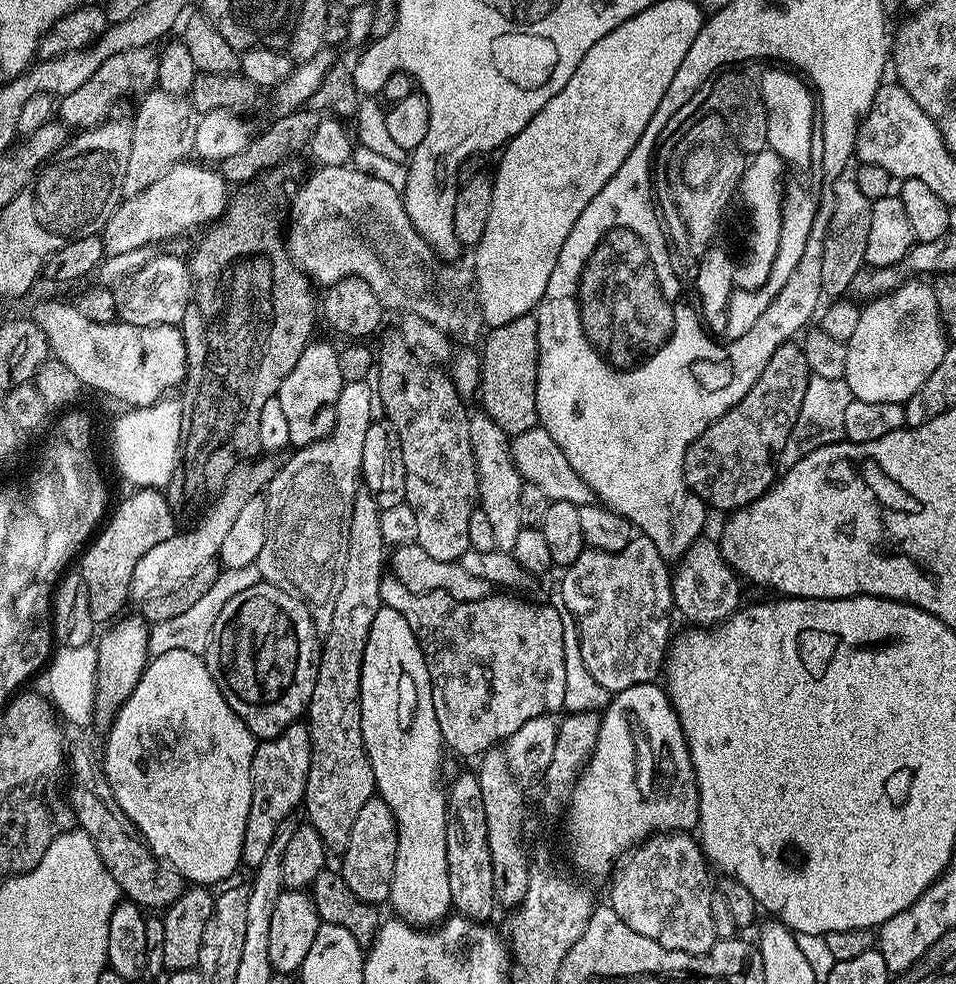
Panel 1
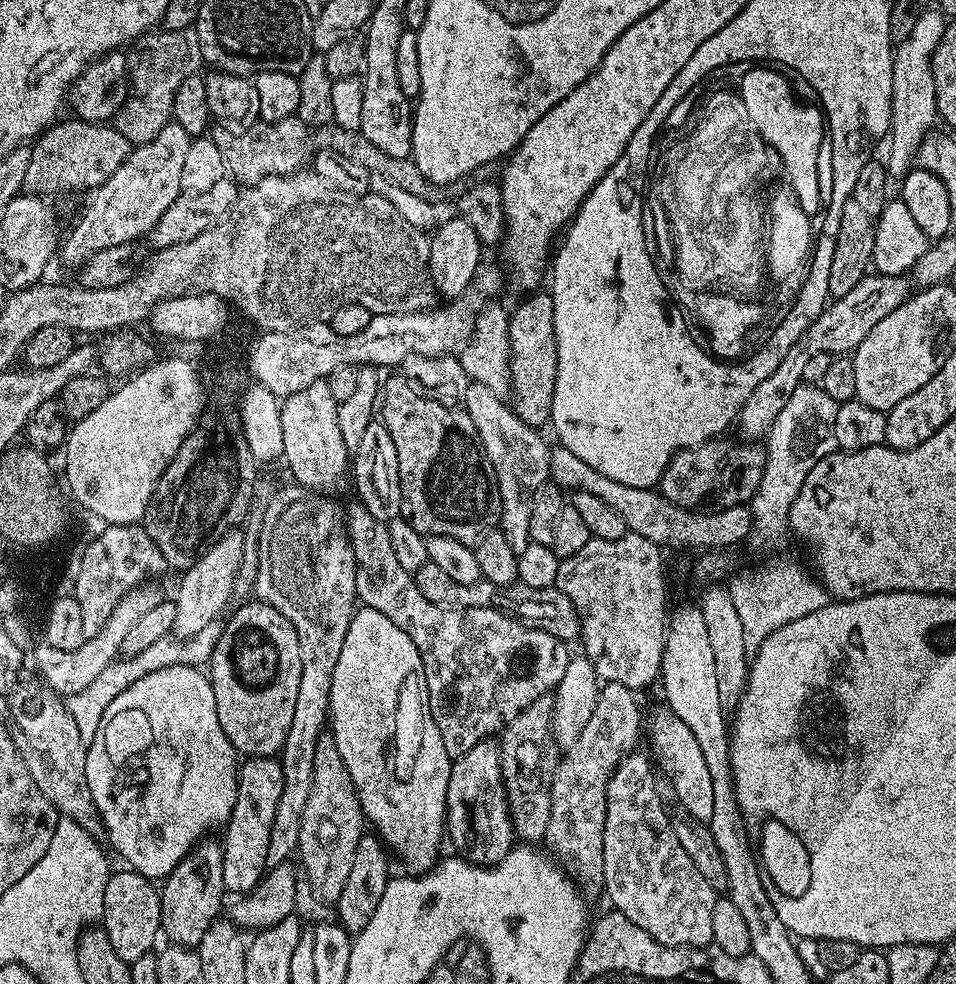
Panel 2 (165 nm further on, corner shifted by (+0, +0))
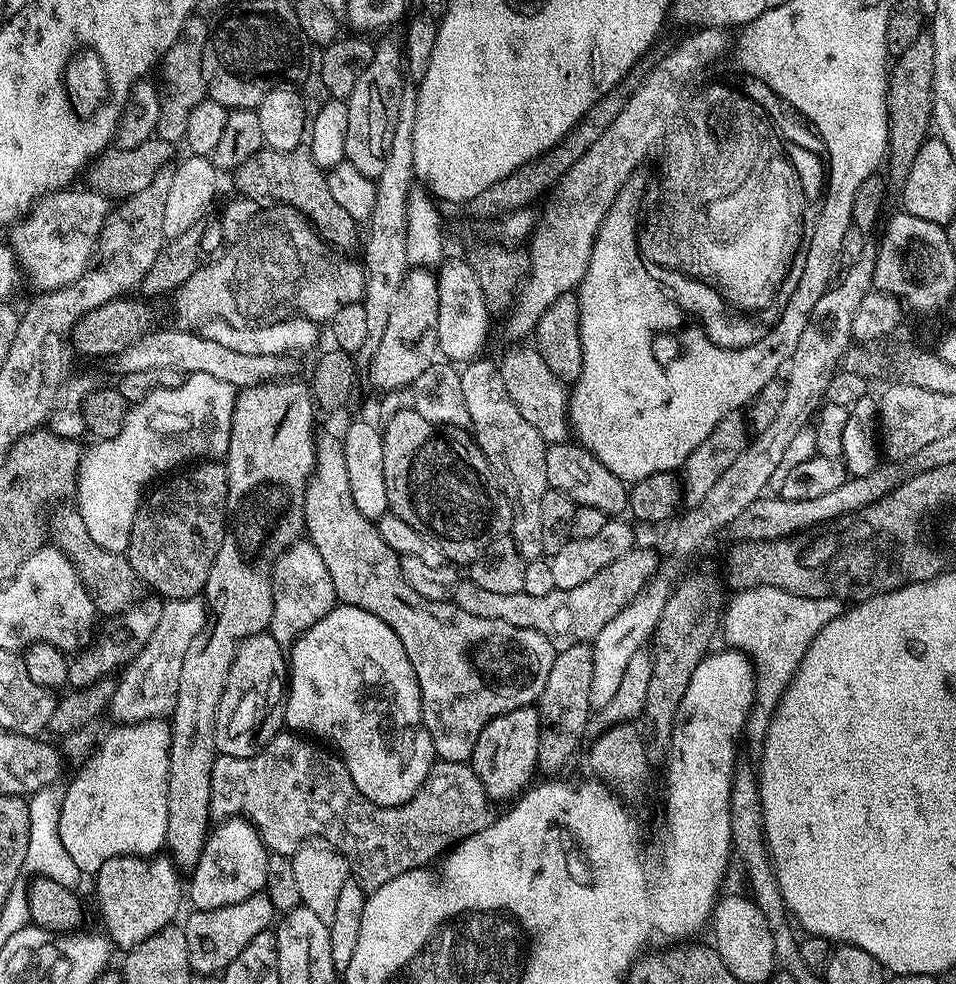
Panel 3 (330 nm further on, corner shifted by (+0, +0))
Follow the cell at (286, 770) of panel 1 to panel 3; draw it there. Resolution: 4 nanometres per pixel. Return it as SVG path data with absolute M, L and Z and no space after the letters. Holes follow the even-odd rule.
M243 818L224 820L216 827L204 843L195 867L190 870L192 881L186 884L187 899L188 896L192 899L191 907L197 912L222 910L222 906L234 906L234 902L246 902L246 898L264 892L266 862L270 853L258 830Z

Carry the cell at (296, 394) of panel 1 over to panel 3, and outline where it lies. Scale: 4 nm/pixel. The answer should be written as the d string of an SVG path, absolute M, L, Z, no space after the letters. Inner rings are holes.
M321 435L316 441L316 465L306 486L304 530L318 554L322 554L326 570L330 570L330 582L334 582L337 601L358 606L358 610L366 610L382 618L382 622L398 634L402 650L406 650L406 658L410 658L410 666L414 666L414 674L418 678L422 718L432 739L433 753L439 759L459 764L471 761L478 734L482 734L486 722L498 718L498 714L526 708L539 701L546 686L546 677L550 675L550 666L554 666L557 649L545 636L538 634L538 630L510 626L510 622L501 620L478 618L474 614L466 614L466 610L454 602L422 598L422 594L416 593L407 584L406 578L402 578L400 557L390 550L390 546L386 546L386 542L382 542L382 534L378 534L375 523L366 519L358 506L354 506L350 478L346 474L344 442L339 435Z

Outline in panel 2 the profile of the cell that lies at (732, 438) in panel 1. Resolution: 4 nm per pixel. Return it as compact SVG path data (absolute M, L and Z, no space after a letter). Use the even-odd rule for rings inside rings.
M728 438L704 440L672 455L658 485L658 491L674 506L693 510L747 505L762 482L767 451L760 442L731 444Z

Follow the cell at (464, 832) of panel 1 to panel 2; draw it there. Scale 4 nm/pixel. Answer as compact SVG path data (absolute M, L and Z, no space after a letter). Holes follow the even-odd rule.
M489 738L470 746L466 754L455 757L450 770L450 786L446 786L446 836L465 860L481 866L498 863L514 847L511 815L504 789L500 746Z

